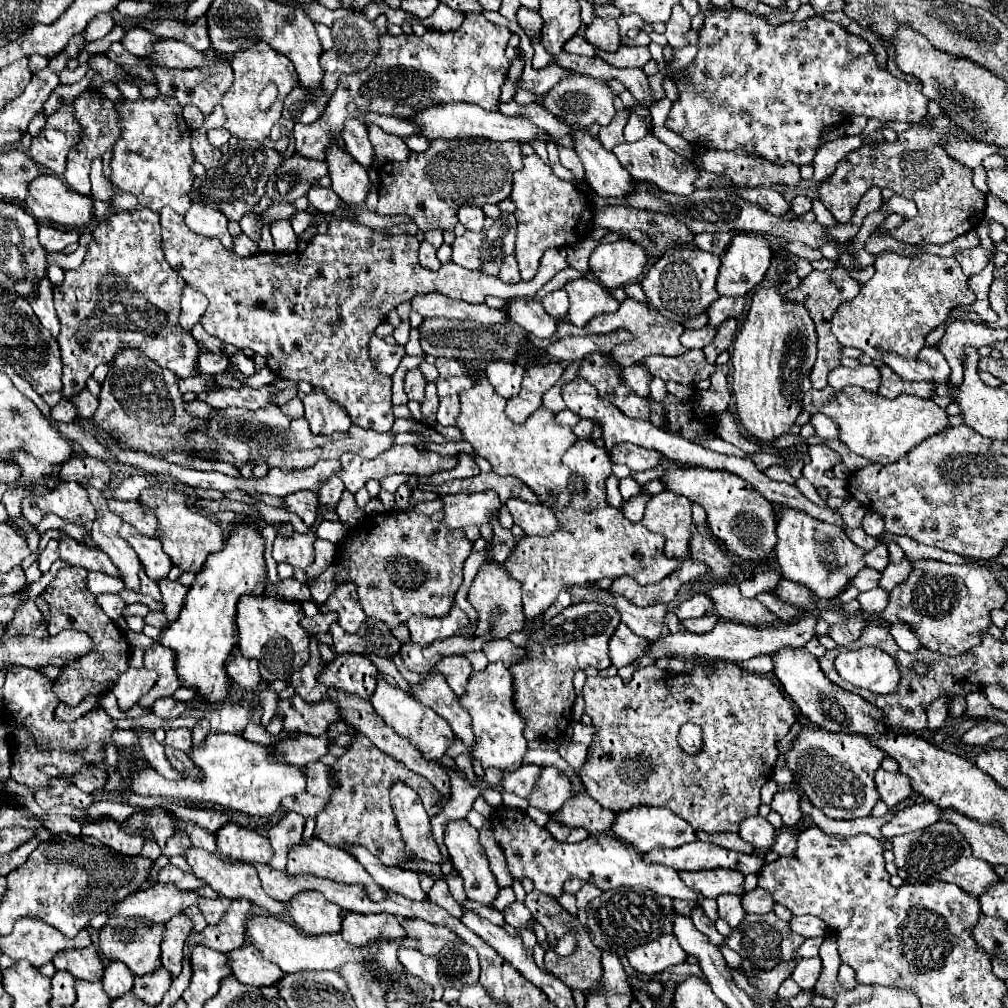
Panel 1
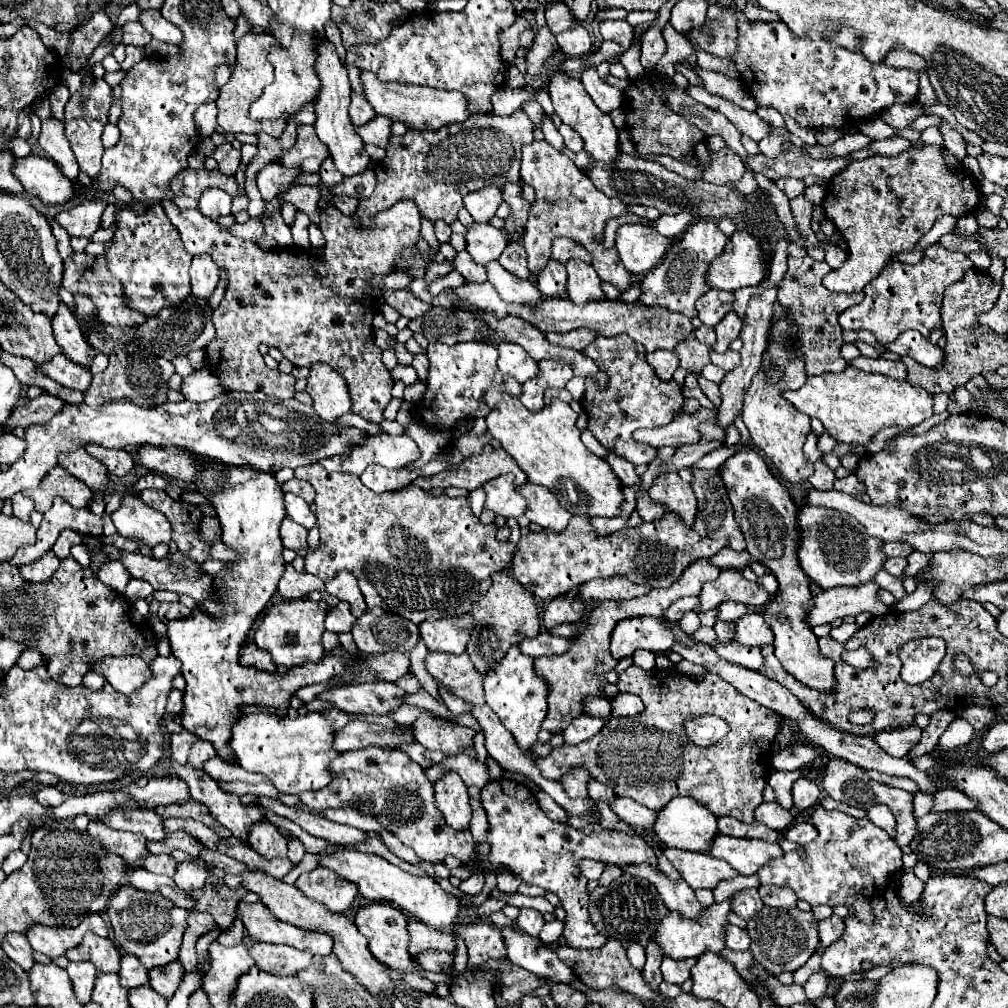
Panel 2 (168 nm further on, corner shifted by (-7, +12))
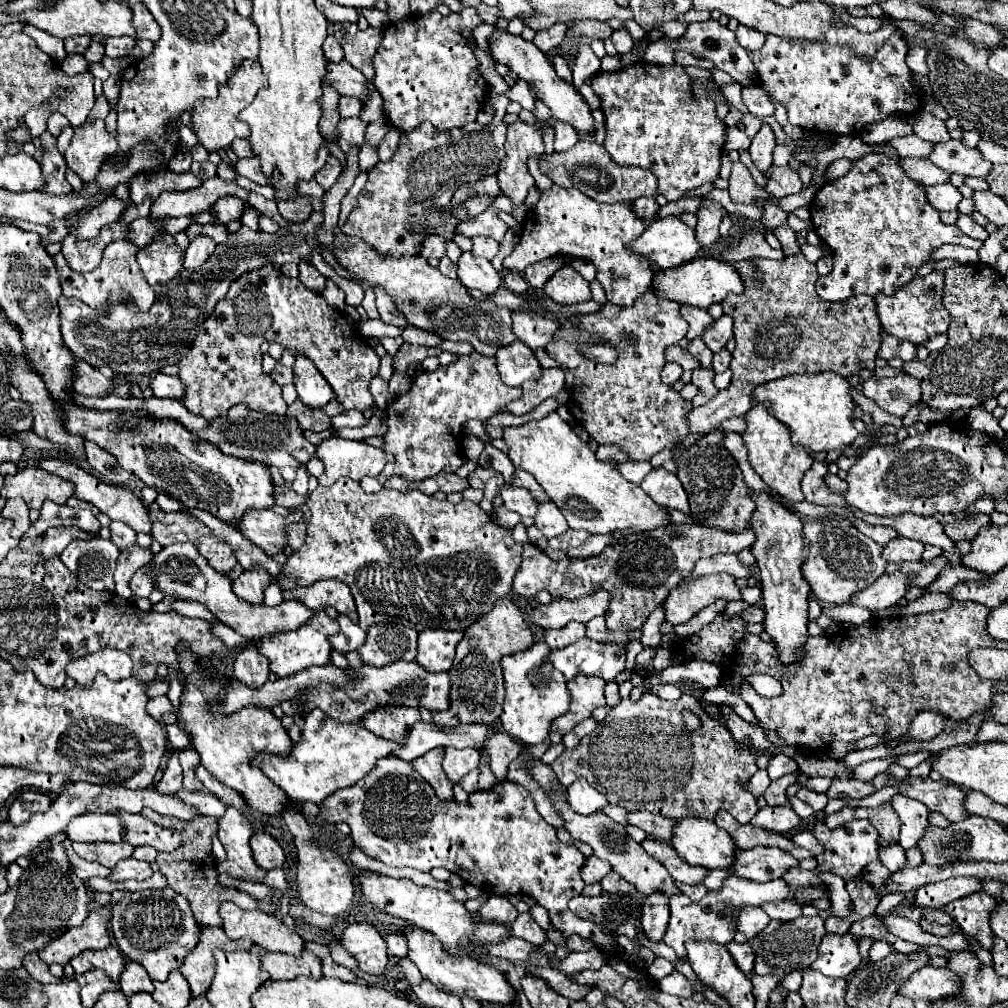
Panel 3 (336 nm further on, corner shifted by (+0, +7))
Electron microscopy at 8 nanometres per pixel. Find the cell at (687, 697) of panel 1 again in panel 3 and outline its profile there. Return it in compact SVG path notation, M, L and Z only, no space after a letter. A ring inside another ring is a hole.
M645 693L639 701L621 699L615 707L609 709L607 717L575 747L565 749L553 763L551 769L555 771L559 783L569 787L575 777L585 777L589 785L597 787L611 805L619 805L627 811L651 811L655 815L683 819L683 817L697 817L697 819L713 819L719 809L727 809L739 823L749 823L753 815L759 811L755 797L743 787L749 777L757 771L755 755L749 747L737 747L735 739L731 739L727 727L707 715L701 703L693 695L683 695L679 701L665 701L653 693ZM683 711L691 711L701 719L701 727L689 731L683 721ZM691 739L691 761L687 759L687 745Z

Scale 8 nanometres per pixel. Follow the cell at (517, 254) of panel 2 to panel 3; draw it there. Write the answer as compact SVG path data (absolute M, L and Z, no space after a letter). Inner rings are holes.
M505 271L503 273L503 283L515 295L523 295L529 289L529 283L523 279L523 275L521 273L513 273L513 271Z

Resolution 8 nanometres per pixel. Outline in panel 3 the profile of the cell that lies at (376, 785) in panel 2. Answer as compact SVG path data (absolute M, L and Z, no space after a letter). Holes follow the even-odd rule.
M391 755L391 757L381 759L381 761L377 763L377 767L373 767L373 771L371 771L365 779L361 779L361 783L355 783L353 787L347 787L347 789L341 789L341 791L337 791L337 795L331 795L329 799L325 799L325 803L321 803L321 815L319 815L319 817L321 817L323 821L329 821L329 823L345 821L345 823L351 827L353 843L355 843L365 855L369 855L369 857L373 857L373 859L379 859L379 861L383 861L385 865L391 865L391 867L413 867L413 869L425 871L425 873L429 873L429 871L435 869L435 867L445 867L445 869L449 869L451 873L459 875L465 883L475 885L475 887L479 887L479 889L487 889L487 891L483 891L483 893L489 893L489 895L503 895L503 897L509 897L509 895L531 895L539 905L543 905L543 907L549 911L551 923L553 923L557 929L561 929L565 935L577 933L577 935L589 939L597 949L611 951L611 953L617 953L617 951L619 951L617 943L609 943L609 935L603 933L601 927L597 927L595 923L583 921L583 919L579 919L577 915L573 915L573 913L569 911L569 907L567 907L569 899L573 899L573 897L580 895L582 887L585 885L580 874L581 868L585 863L585 857L579 853L579 849L577 849L575 845L563 845L563 843L557 839L555 827L549 825L549 823L539 815L539 811L537 811L537 807L535 807L535 801L533 801L531 793L529 793L525 787L517 785L517 783L499 781L491 791L475 791L475 793L469 793L469 803L441 801L441 799L433 793L433 787L431 787L425 779L421 779L421 775L417 775L417 771L413 771L411 763L407 763L407 761L403 761L403 759Z

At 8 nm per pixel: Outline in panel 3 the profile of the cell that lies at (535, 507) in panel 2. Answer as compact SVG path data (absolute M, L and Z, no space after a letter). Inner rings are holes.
M553 501L539 503L539 511L535 515L535 527L539 527L547 539L557 537L569 529L565 523L565 517L561 515L561 511Z

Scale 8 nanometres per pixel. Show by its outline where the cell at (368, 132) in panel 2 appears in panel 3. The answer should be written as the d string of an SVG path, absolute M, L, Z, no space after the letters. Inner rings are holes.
M359 117L341 119L337 125L337 143L343 151L349 151L349 147L357 145L361 147L365 143L365 123Z

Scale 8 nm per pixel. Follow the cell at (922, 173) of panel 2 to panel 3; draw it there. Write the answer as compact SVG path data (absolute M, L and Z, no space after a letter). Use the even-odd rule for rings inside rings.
M879 153L865 155L851 165L849 173L825 183L815 193L813 205L809 209L815 233L821 235L821 241L833 253L833 271L827 277L819 277L817 281L817 293L825 301L845 301L847 297L857 293L867 293L871 297L875 297L877 293L893 295L899 287L903 287L917 275L917 269L937 247L943 244L954 245L955 240L956 244L978 251L983 244L982 241L961 234L960 229L954 229L955 225L943 224L939 211L927 201L925 189L903 173L901 161L897 157L891 159Z

